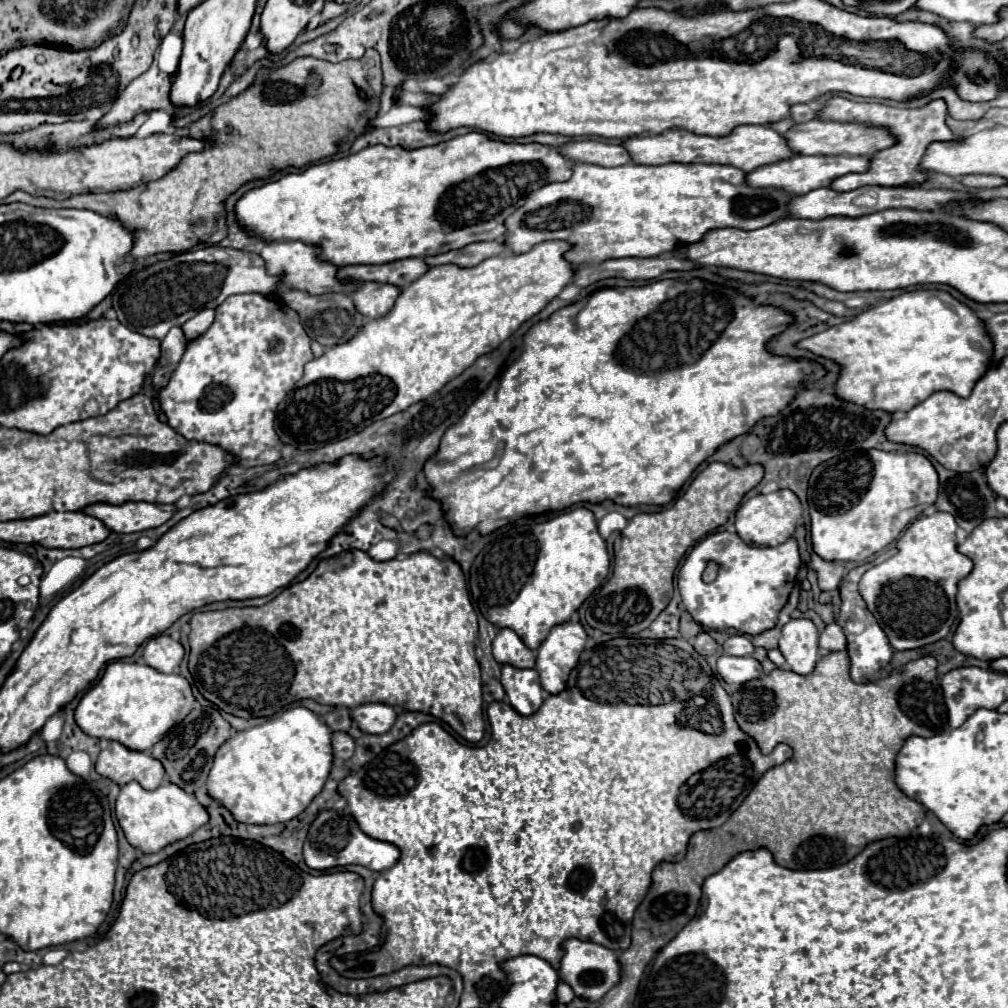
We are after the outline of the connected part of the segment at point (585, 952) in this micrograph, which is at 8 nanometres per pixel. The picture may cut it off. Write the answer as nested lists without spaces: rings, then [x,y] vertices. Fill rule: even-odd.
[[[569,938],[563,942],[563,958],[559,964],[559,976],[565,984],[569,984],[579,998],[587,1000],[601,1000],[617,982],[619,982],[619,962],[617,954],[605,946],[599,946],[595,942],[583,942],[577,938]]]

